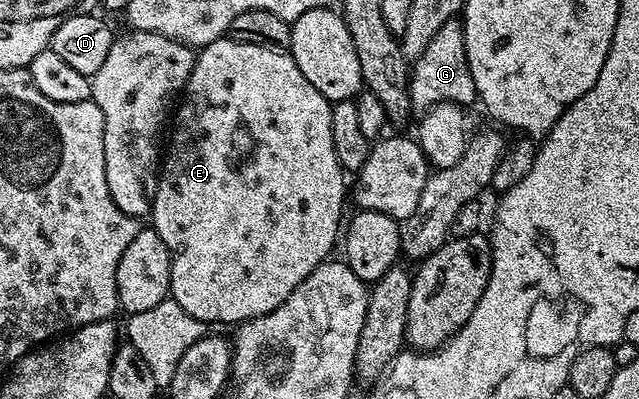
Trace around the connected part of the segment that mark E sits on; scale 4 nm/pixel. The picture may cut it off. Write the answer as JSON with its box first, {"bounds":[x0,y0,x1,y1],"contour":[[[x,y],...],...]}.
{"bounds":[152,36,348,324],"contour":[[[223,36],[212,44],[201,47],[197,51],[194,67],[186,82],[186,89],[181,95],[182,103],[178,106],[178,115],[173,115],[174,131],[170,134],[170,147],[165,147],[164,161],[160,166],[158,187],[154,197],[152,211],[152,227],[160,234],[160,239],[171,254],[171,286],[169,297],[188,316],[200,320],[204,324],[210,322],[234,322],[241,324],[264,316],[288,296],[303,282],[311,272],[331,257],[330,249],[334,241],[339,241],[340,227],[343,225],[342,205],[348,202],[348,182],[345,182],[342,165],[336,160],[336,148],[332,144],[332,103],[308,80],[304,80],[304,72],[296,68],[296,60],[289,52],[260,48],[256,44],[238,42],[233,36]]]}

